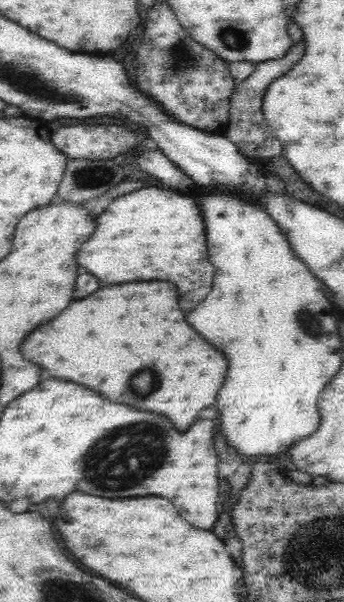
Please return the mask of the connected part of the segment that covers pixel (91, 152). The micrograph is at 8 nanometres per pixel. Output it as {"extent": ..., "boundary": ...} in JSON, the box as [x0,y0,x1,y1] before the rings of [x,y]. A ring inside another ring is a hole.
{"extent":[50,125,138,162],"boundary":[[[50,125],[50,129],[50,139],[54,141],[54,147],[65,154],[67,162],[74,159],[112,159],[122,151],[134,147],[138,141],[138,135],[114,125]]]}

